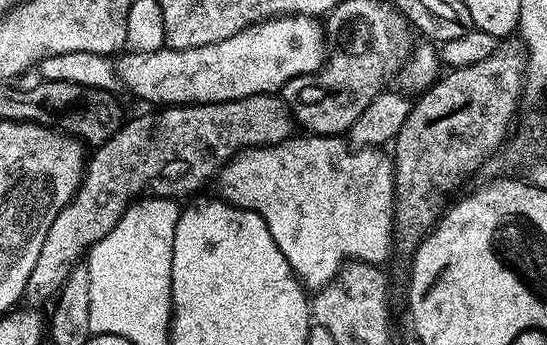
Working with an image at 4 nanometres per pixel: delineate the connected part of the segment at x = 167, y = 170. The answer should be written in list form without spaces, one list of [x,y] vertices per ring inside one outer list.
[[[278,95],[250,96],[240,100],[230,100],[224,104],[184,104],[182,106],[163,106],[158,110],[147,110],[144,116],[135,116],[124,123],[103,144],[90,153],[85,164],[83,180],[69,203],[53,218],[49,234],[41,246],[39,261],[31,271],[30,287],[58,289],[69,275],[75,260],[94,246],[121,218],[127,205],[143,197],[162,196],[180,198],[195,192],[207,179],[214,177],[219,169],[241,150],[266,148],[269,144],[282,144],[292,139],[293,121],[291,112]]]

